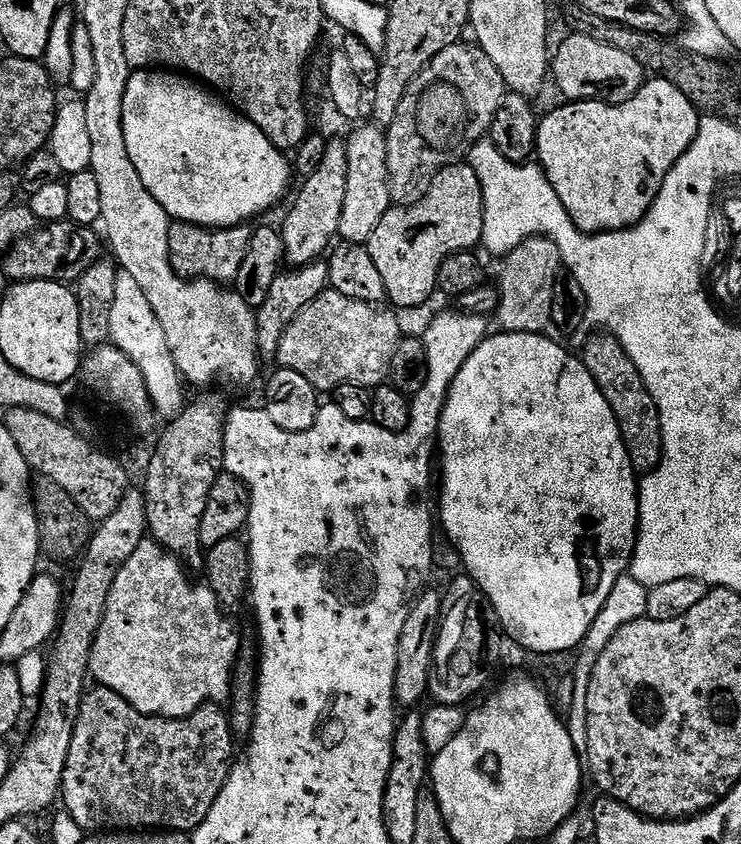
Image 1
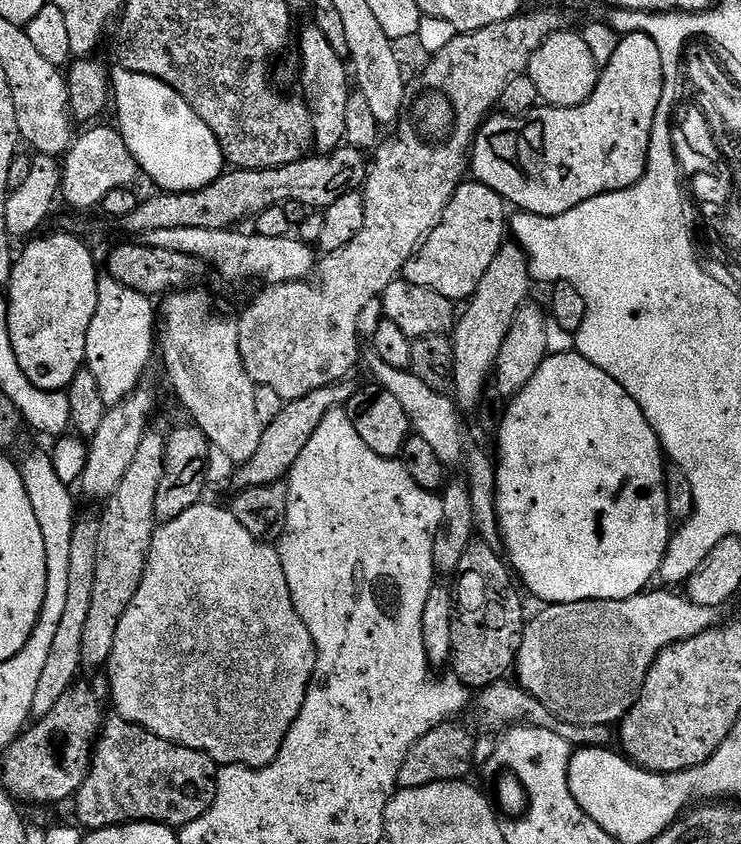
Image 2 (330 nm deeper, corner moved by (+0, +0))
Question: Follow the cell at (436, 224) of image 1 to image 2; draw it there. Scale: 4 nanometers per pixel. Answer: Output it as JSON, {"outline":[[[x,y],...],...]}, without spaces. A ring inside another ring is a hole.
{"outline":[[[475,182],[460,184],[454,198],[448,203],[444,217],[440,219],[440,225],[404,267],[403,279],[414,286],[434,290],[450,301],[467,301],[478,290],[482,274],[490,270],[494,254],[498,254],[498,250],[506,243],[506,225],[510,216],[504,213],[504,208],[506,201],[490,190],[490,186]]]}

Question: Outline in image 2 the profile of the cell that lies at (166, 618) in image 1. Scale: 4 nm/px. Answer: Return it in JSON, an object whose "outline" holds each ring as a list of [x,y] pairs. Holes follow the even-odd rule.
{"outline":[[[207,502],[196,504],[186,510],[186,514],[178,514],[178,518],[170,523],[157,527],[146,570],[142,574],[142,586],[138,586],[138,594],[134,594],[134,602],[130,602],[126,614],[122,614],[122,623],[118,625],[118,634],[114,637],[114,650],[106,665],[110,704],[116,707],[113,708],[115,715],[142,726],[166,742],[204,752],[217,766],[237,764],[243,768],[265,768],[274,762],[274,758],[278,758],[278,750],[282,750],[282,742],[306,702],[315,669],[314,638],[310,638],[306,622],[302,622],[302,618],[298,618],[298,610],[294,610],[290,586],[286,586],[286,570],[282,570],[282,558],[271,543],[254,539],[250,530],[246,530],[246,526],[242,526],[242,522],[238,522],[227,507],[219,508]]]}

